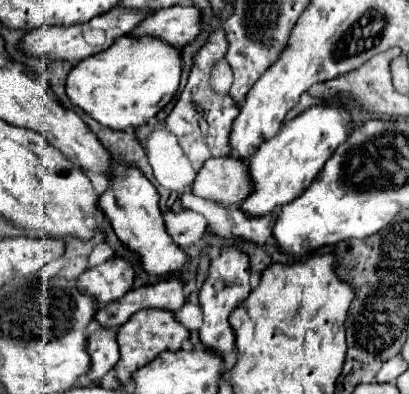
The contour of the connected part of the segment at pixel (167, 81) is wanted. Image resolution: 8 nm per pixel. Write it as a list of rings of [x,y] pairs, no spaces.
[[[118,38],[108,50],[80,60],[68,74],[66,94],[70,102],[90,114],[98,124],[128,130],[154,118],[176,94],[182,72],[180,50],[158,38]]]

